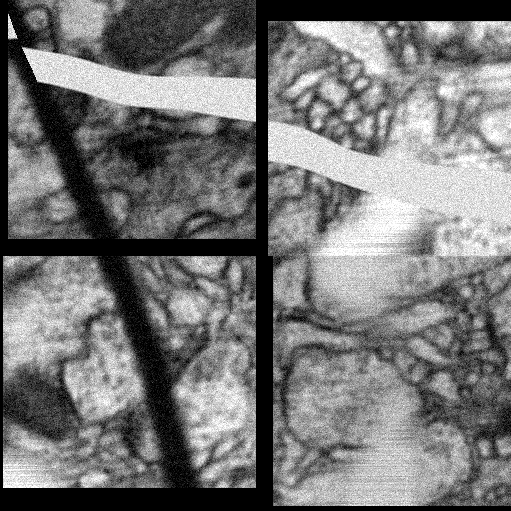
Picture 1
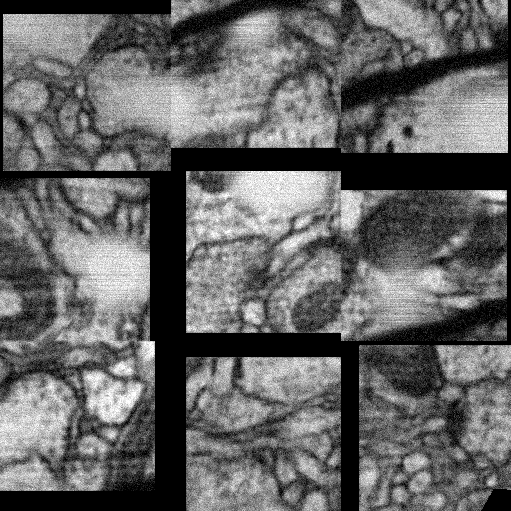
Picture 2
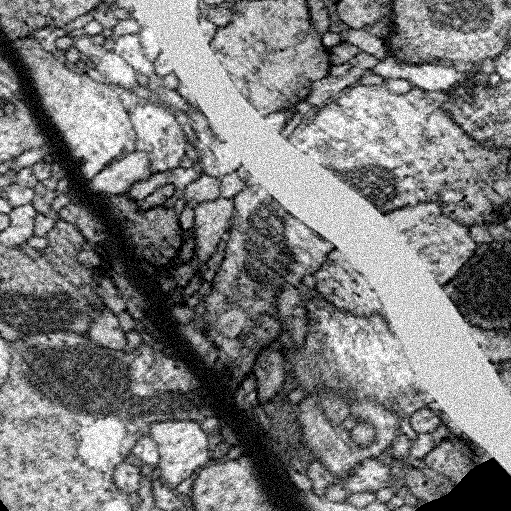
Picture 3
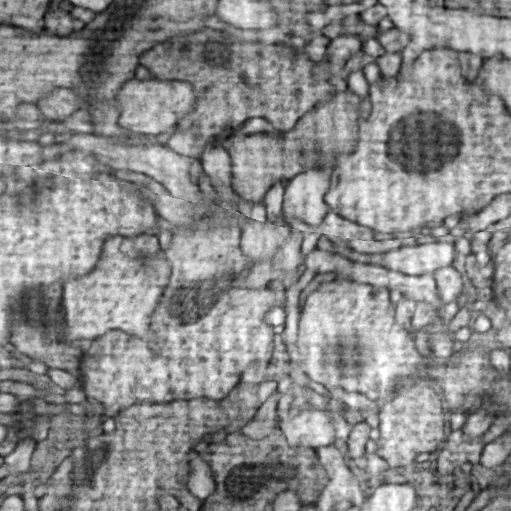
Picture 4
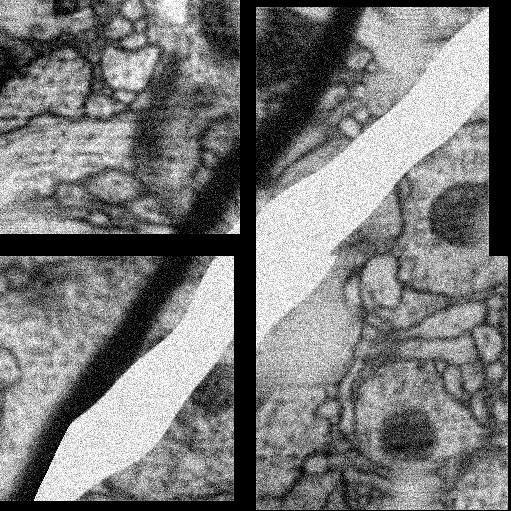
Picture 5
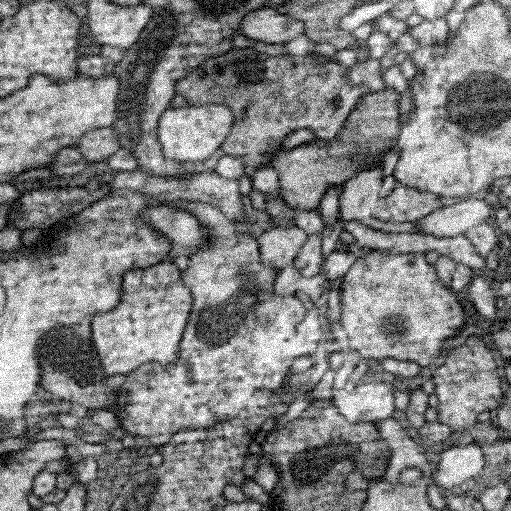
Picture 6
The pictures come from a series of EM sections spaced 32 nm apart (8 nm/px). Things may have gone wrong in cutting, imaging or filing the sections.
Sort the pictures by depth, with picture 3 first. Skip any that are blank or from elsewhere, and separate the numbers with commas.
3, 2, 1, 6, 4, 5

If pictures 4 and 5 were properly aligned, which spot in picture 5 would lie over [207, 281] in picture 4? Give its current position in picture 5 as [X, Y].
[228, 367]

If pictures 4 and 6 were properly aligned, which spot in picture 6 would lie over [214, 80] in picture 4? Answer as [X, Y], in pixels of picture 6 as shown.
[253, 98]

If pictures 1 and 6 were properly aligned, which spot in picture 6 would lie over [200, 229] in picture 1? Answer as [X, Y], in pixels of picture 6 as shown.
[298, 146]

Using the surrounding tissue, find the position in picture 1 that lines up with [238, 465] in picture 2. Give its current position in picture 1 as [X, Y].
[351, 355]

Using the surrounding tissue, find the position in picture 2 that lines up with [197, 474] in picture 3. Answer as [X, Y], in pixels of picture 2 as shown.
[78, 396]

